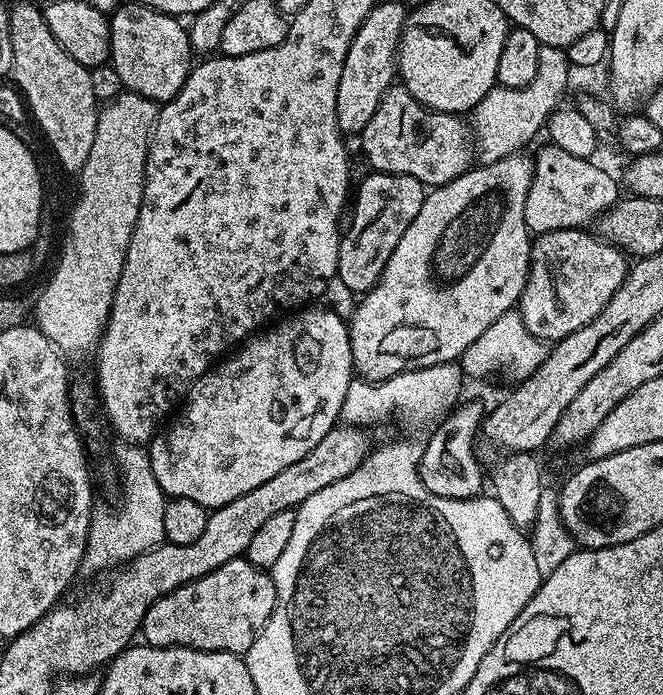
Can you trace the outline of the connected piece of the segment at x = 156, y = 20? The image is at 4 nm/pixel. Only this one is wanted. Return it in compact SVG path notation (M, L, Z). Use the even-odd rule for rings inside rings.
M121 3L111 13L108 25L110 26L110 63L114 70L118 70L121 85L129 92L137 92L146 98L157 102L173 100L184 88L186 78L194 67L194 51L189 40L189 29L177 17L167 16L153 8L147 8L144 3Z

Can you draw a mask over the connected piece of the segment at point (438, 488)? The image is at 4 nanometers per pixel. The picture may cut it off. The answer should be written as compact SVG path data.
M459 403L447 416L443 417L435 425L436 429L432 432L432 437L424 444L424 453L420 459L420 477L424 483L425 493L429 497L439 498L441 501L449 500L470 500L475 501L476 495L483 488L486 488L486 472L480 469L480 460L476 457L476 452L472 449L472 443L477 443L478 429L482 423L482 411L476 404Z

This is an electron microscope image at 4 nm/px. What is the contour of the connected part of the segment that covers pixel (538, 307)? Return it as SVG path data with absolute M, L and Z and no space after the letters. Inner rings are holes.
M584 228L539 233L532 241L528 281L518 305L526 330L545 342L555 342L574 334L574 330L582 330L614 298L629 267L630 260L625 253L601 240L599 235L591 236Z

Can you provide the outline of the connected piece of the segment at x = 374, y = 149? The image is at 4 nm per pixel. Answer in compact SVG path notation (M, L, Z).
M393 83L391 88L386 90L386 94L382 98L382 102L378 106L378 110L374 110L374 118L370 118L370 122L366 122L362 133L364 138L363 159L368 159L368 168L378 172L393 172L394 174L406 174L418 178L418 182L422 182L426 186L439 186L450 182L454 178L458 178L462 173L467 172L474 164L474 137L469 121L463 115L453 114L450 112L439 112L433 108L426 107L422 102L418 102L418 98L414 98L414 94L410 94L410 90L406 90L403 83Z

